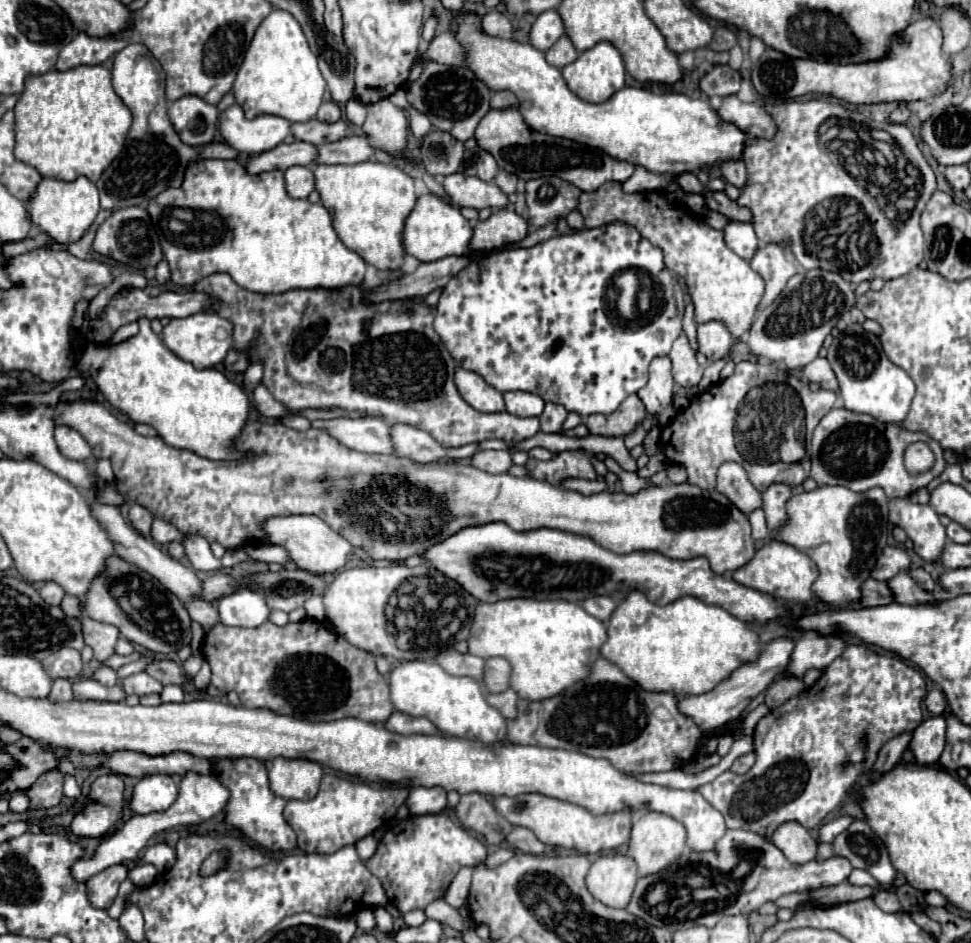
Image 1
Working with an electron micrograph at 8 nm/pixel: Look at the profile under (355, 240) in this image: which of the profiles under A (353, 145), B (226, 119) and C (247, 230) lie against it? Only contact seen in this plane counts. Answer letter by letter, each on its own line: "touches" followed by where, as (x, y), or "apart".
A: touches (342, 163)
B: apart
C: touches (338, 234)

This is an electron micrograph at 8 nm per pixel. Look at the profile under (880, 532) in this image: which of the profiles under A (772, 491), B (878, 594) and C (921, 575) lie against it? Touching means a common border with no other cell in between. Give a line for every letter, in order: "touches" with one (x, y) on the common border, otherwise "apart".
A: touches (786, 514)
B: touches (861, 588)
C: apart

